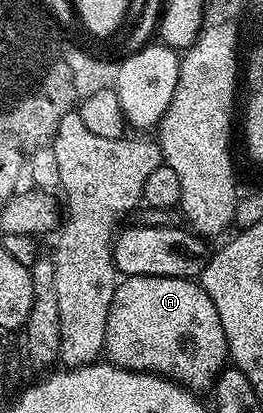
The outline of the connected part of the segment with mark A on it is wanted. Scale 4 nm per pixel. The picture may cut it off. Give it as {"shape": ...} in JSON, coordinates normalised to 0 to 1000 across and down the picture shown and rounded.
{"shape":[[[490,666],[445,688],[411,758],[395,850],[414,877],[449,889],[624,908],[741,952],[768,952],[779,937],[810,939],[817,918],[867,879],[852,787],[837,787],[837,758],[821,758],[806,719],[741,678],[593,666]]]}

